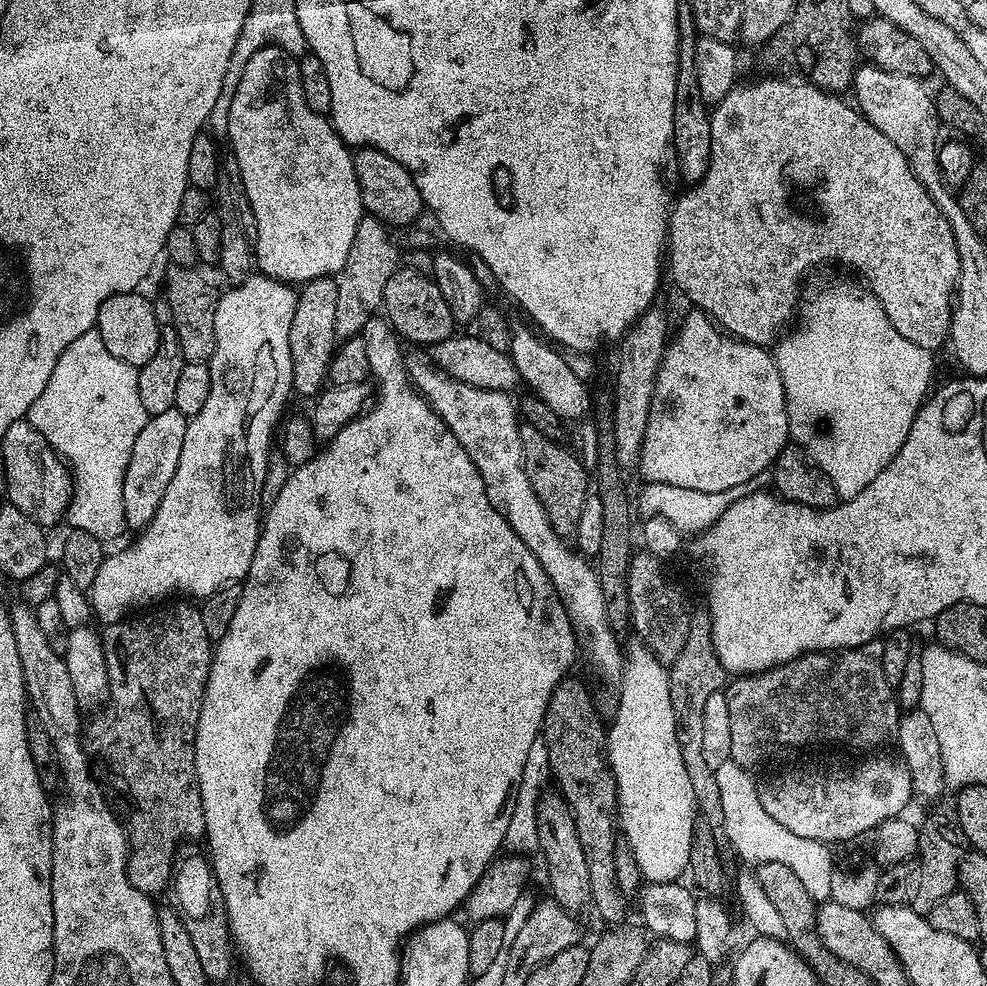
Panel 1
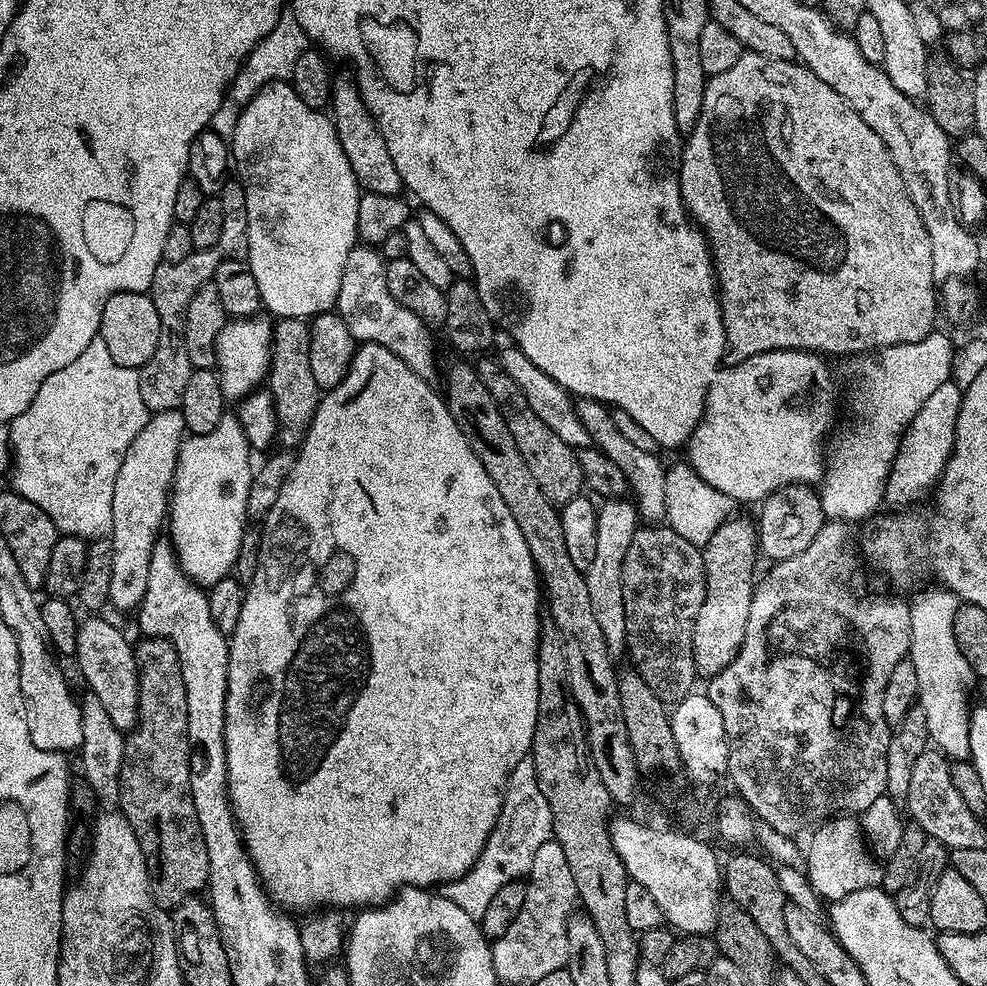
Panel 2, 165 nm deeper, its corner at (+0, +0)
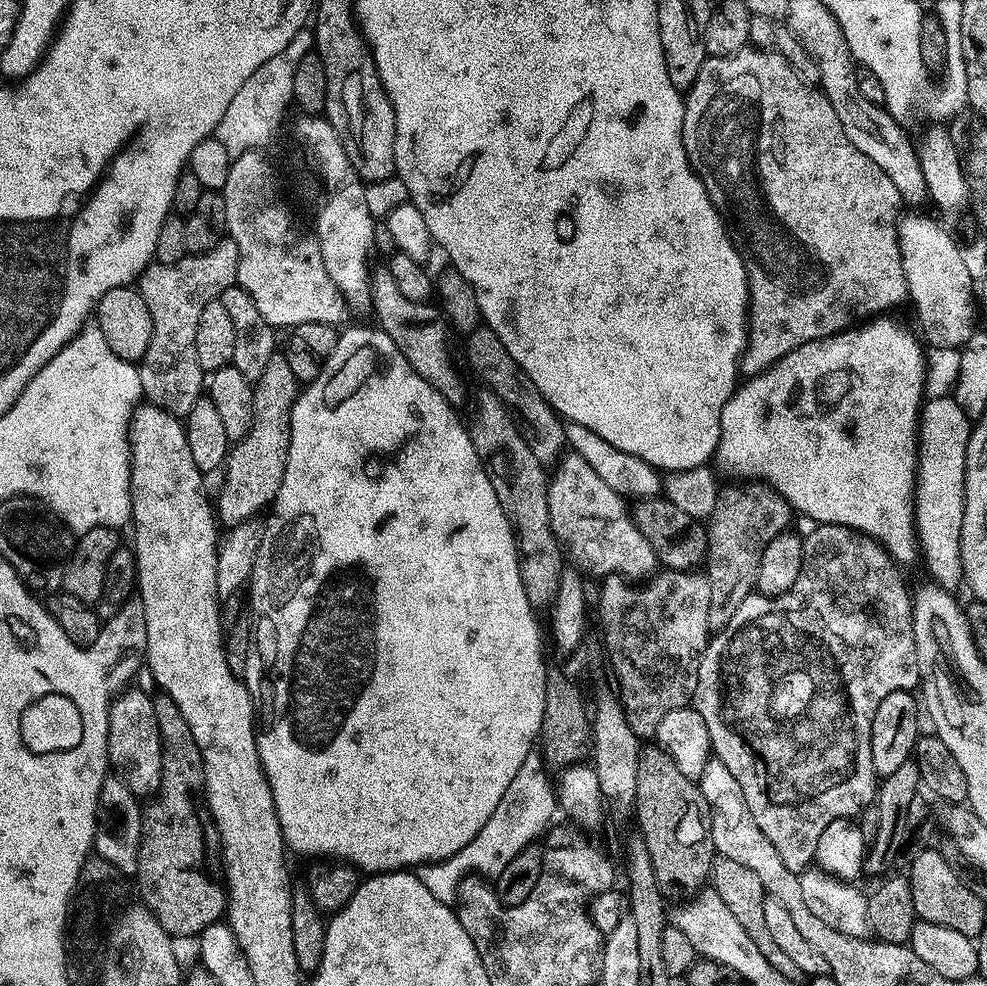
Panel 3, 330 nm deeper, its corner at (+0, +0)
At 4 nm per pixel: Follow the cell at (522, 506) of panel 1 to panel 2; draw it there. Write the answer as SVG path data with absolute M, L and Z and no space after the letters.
M357 246L352 249L350 258L346 258L346 270L342 274L335 311L340 313L346 326L350 326L350 334L357 342L390 350L390 354L398 354L406 366L415 368L421 380L435 381L433 329L424 324L418 314L410 314L410 310L406 310L406 306L399 304L394 294L390 294L390 286L386 286L386 261L375 247Z

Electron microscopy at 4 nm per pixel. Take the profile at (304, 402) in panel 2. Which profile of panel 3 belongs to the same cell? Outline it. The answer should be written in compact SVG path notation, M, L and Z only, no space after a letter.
M273 354L262 370L262 378L254 382L254 414L250 430L243 440L231 445L224 476L224 493L220 496L218 512L224 515L228 526L239 525L253 517L260 507L267 507L275 500L286 474L286 458L290 454L290 422L296 397L302 391L301 381L297 380L290 368L287 355Z

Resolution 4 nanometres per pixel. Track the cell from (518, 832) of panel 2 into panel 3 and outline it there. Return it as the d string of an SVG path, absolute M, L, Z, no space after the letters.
M533 750L526 754L526 762L518 766L518 774L514 774L510 786L506 786L506 794L502 794L502 802L498 802L494 814L490 814L490 822L486 822L486 826L478 830L475 838L466 846L462 846L462 850L458 850L458 854L454 854L449 860L435 860L433 864L421 864L415 869L422 886L426 886L426 890L430 890L434 898L445 902L455 901L458 889L472 878L467 876L477 872L480 876L494 878L502 874L502 870L506 870L506 865L523 848L533 847L537 843L536 839L540 835L541 839L549 831L553 823L552 815L558 812L558 796L554 791L553 781L552 784L548 781L548 775L549 769L539 751Z

